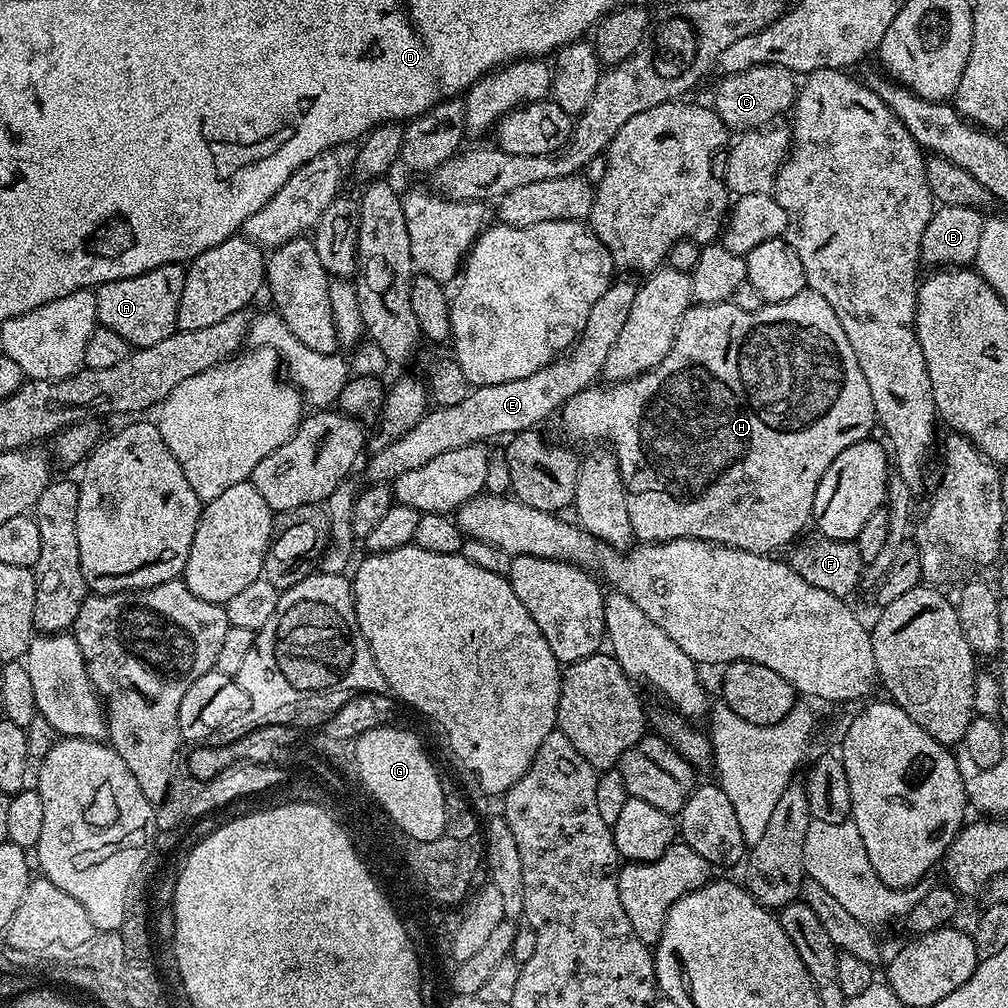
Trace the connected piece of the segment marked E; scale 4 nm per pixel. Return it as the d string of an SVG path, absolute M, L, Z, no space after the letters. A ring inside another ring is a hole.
M620 280L609 284L608 289L590 306L590 314L586 317L586 326L580 335L576 338L576 343L568 349L567 352L559 355L545 366L534 370L534 374L526 374L526 378L514 378L514 382L498 382L497 384L482 384L473 387L469 391L464 401L458 402L455 406L446 406L445 408L433 407L424 413L424 416L414 426L414 430L406 430L397 440L389 440L384 447L375 453L376 457L372 460L372 465L368 468L368 484L388 484L394 482L406 470L414 470L417 466L426 466L430 458L438 458L438 454L446 454L446 450L458 450L458 446L467 444L478 444L488 442L491 436L511 437L518 432L533 431L543 420L548 420L559 413L563 406L574 394L582 390L593 387L601 379L604 367L606 366L606 357L614 346L618 334L622 331L622 325L626 323L626 318L630 314L630 306L634 306L634 294L636 293L637 281Z

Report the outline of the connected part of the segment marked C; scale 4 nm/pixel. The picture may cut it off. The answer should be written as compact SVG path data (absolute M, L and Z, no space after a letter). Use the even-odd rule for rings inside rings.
M755 64L745 72L734 72L723 77L724 81L716 88L716 104L714 110L718 118L722 118L724 125L730 130L751 130L771 125L784 111L795 105L798 91L798 80L791 70L777 64Z

